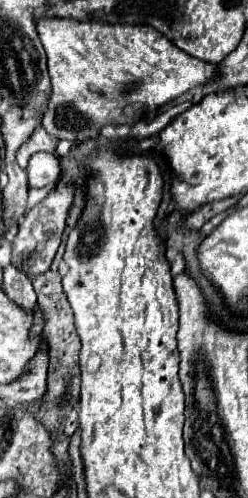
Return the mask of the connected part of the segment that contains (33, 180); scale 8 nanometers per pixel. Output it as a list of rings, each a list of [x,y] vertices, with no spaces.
[[[38,152],[30,158],[26,174],[30,188],[44,188],[56,184],[56,180],[60,178],[60,160],[50,152]]]

